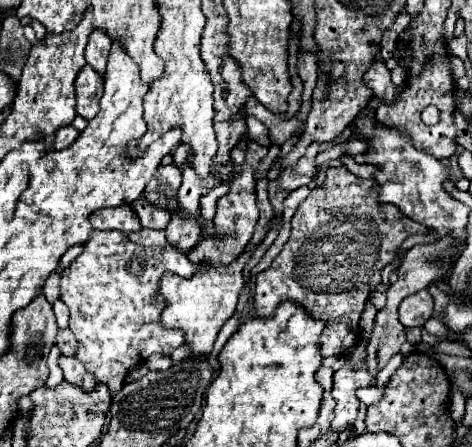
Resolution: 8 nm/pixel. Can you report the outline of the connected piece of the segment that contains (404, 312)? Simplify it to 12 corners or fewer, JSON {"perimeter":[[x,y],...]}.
{"perimeter":[[428,290],[406,296],[398,308],[406,328],[422,328],[432,316]]}

